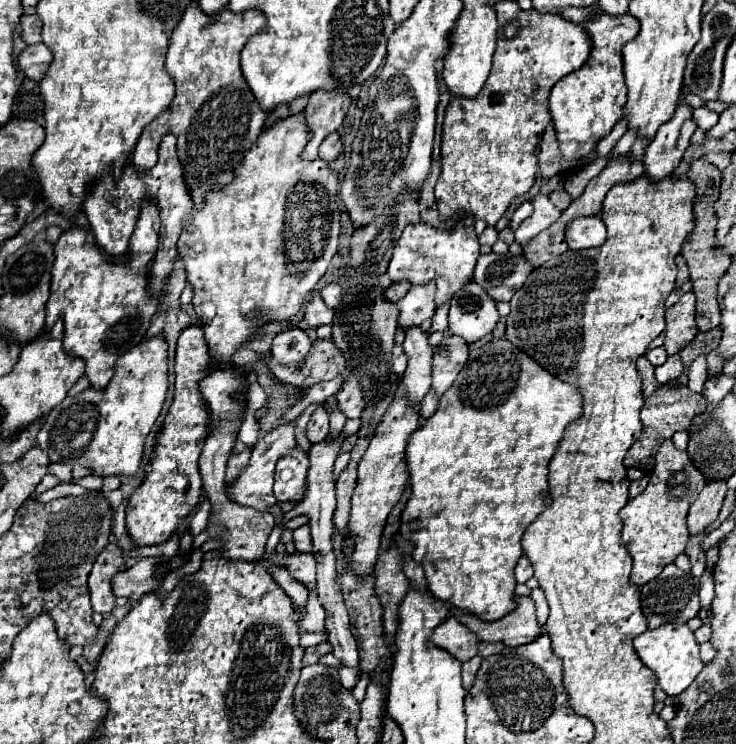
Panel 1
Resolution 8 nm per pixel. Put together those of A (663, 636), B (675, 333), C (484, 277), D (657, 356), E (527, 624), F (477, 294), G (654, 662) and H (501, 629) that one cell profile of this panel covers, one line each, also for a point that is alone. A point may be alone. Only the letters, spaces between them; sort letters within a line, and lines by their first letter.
A G
B
C
D
E H
F

